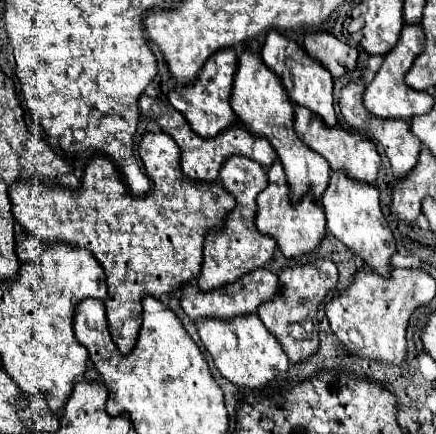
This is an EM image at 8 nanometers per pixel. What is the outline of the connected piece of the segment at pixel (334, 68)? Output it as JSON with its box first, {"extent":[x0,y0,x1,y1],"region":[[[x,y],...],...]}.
{"extent":[304,32,356,78],"region":[[[308,32],[304,38],[304,48],[312,58],[320,60],[334,78],[344,76],[356,68],[356,48],[340,42],[330,32]]]}

